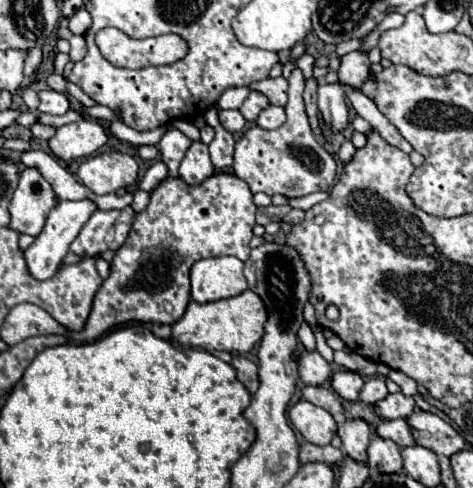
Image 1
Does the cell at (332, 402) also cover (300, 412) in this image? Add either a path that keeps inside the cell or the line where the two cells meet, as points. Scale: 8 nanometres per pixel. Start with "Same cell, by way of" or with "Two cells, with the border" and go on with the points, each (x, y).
Two cells, with the border (302, 398), (305, 398), (309, 403), (313, 403), (313, 405), (317, 405), (317, 407), (326, 409), (332, 416), (337, 417)

